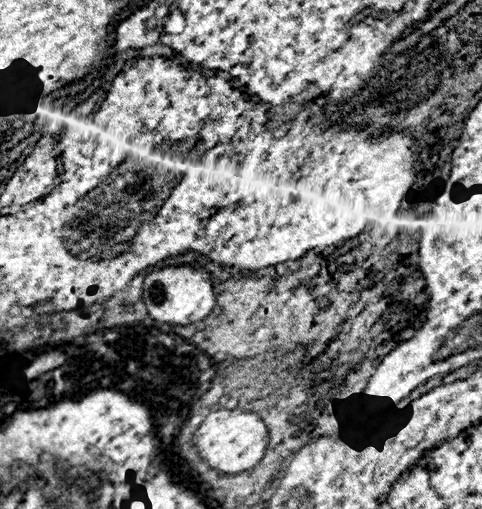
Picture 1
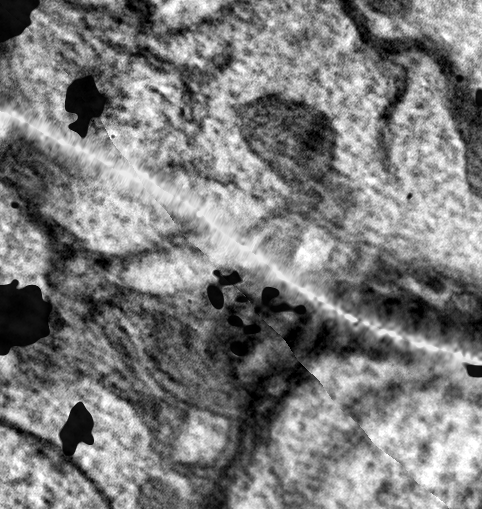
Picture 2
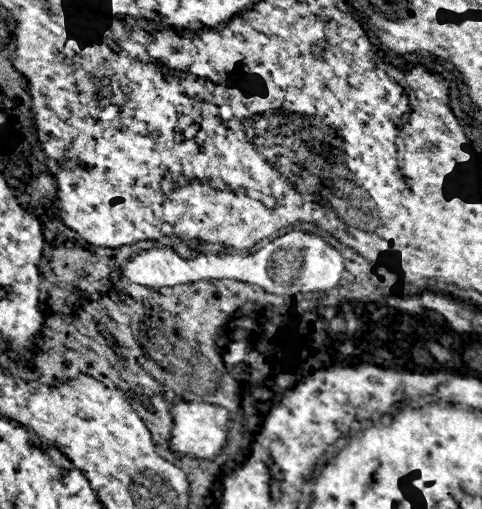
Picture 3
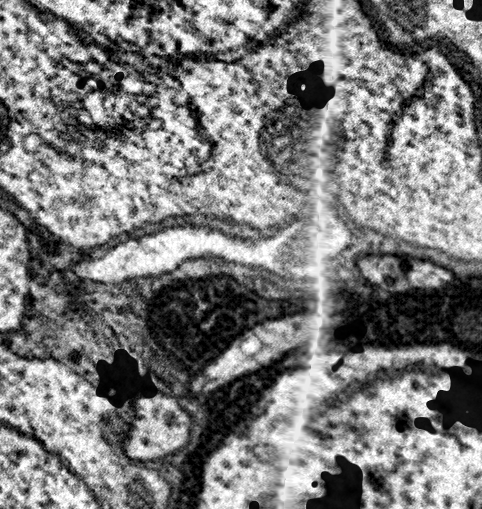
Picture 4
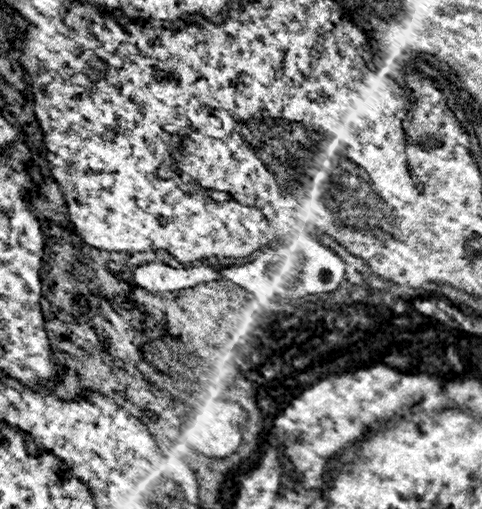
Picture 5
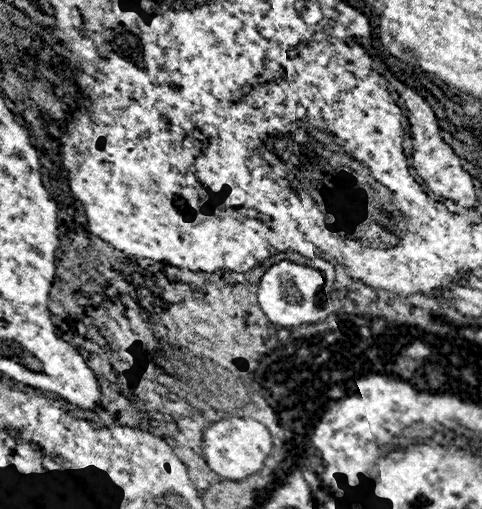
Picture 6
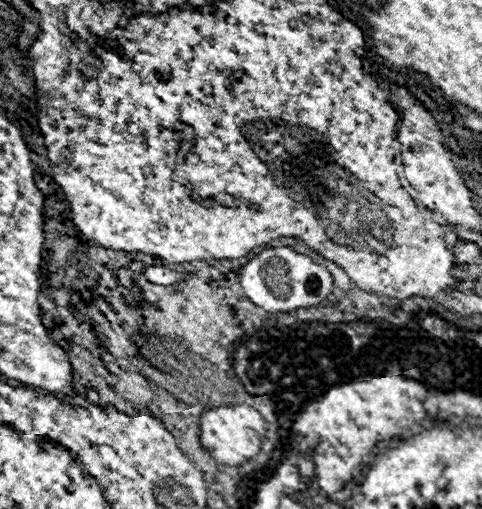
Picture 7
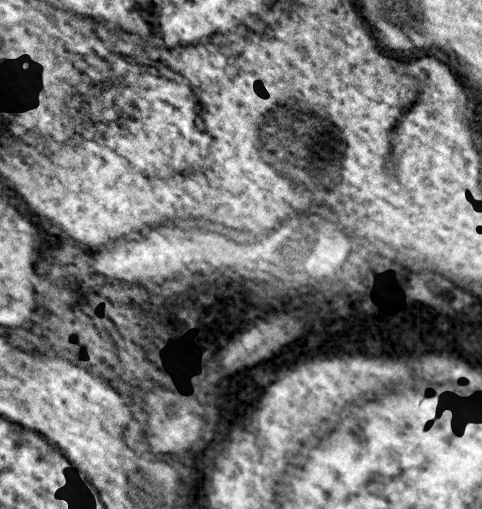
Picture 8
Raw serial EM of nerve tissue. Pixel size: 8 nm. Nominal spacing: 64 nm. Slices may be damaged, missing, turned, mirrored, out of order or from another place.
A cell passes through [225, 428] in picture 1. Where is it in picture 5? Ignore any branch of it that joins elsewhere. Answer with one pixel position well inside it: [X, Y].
[214, 429]

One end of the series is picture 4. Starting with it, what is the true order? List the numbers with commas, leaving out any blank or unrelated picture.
4, 8, 2, 3, 5, 7, 6, 1

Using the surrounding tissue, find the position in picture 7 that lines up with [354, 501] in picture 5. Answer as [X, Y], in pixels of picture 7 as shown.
[359, 504]

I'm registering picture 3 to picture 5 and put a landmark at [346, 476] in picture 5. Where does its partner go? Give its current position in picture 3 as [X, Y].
[343, 481]

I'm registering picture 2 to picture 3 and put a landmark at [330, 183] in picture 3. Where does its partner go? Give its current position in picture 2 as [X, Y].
[318, 173]

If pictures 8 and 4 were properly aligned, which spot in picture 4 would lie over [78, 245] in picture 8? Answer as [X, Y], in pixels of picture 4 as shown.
[77, 252]

